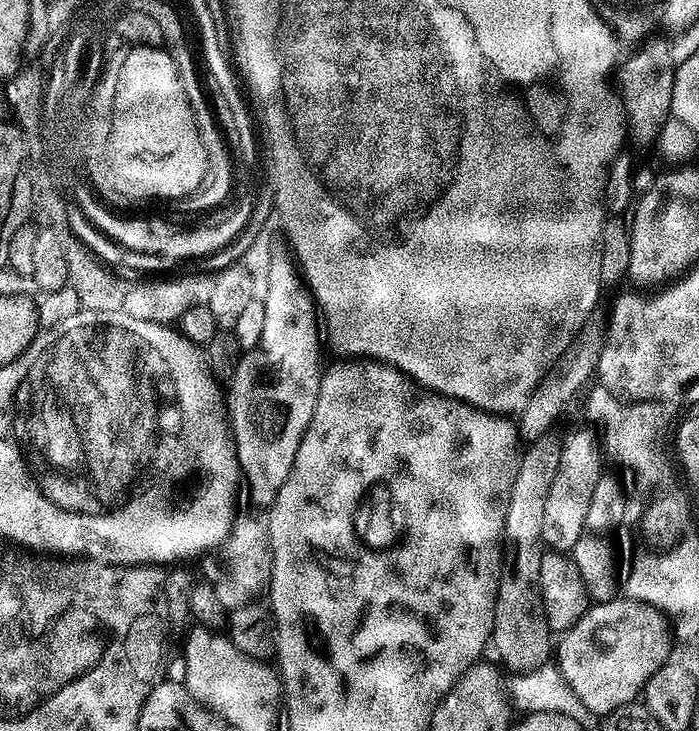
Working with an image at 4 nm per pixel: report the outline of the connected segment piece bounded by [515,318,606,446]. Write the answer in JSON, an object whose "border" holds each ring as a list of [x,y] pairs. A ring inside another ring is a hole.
{"border":[[[589,318],[580,327],[576,339],[569,344],[565,352],[545,371],[535,390],[530,394],[524,409],[518,413],[515,421],[519,439],[525,445],[538,442],[543,436],[553,431],[552,427],[560,420],[560,415],[568,408],[568,403],[576,395],[583,393],[593,383],[598,370],[598,358],[602,358],[602,346],[604,345],[604,330],[606,327],[603,319]]]}

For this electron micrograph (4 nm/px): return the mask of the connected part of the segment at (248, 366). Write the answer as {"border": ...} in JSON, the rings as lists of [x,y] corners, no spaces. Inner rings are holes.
{"border":[[[287,251],[280,252],[268,264],[268,293],[262,296],[264,309],[266,310],[266,326],[262,326],[262,338],[260,345],[251,352],[245,353],[238,362],[236,372],[232,376],[230,383],[226,388],[226,411],[228,414],[228,423],[232,434],[232,443],[236,446],[236,457],[240,463],[243,483],[246,485],[246,492],[252,495],[252,500],[256,504],[271,506],[276,498],[276,492],[282,490],[282,482],[290,474],[294,466],[294,456],[298,454],[298,446],[310,426],[310,418],[314,418],[314,406],[318,402],[318,390],[320,389],[320,378],[322,367],[320,368],[320,344],[322,348],[322,328],[318,323],[318,309],[309,293],[306,291],[306,285],[298,275],[297,265],[293,257]]]}

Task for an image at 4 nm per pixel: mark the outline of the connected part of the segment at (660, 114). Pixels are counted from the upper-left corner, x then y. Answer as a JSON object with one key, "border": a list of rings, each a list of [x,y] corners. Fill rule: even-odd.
{"border":[[[660,34],[649,35],[639,45],[641,48],[625,64],[623,61],[618,68],[618,91],[620,99],[624,101],[627,131],[631,139],[633,136],[638,143],[649,146],[655,145],[662,126],[672,116],[674,82],[678,67],[678,56],[672,53],[671,46],[662,37],[656,35]]]}

